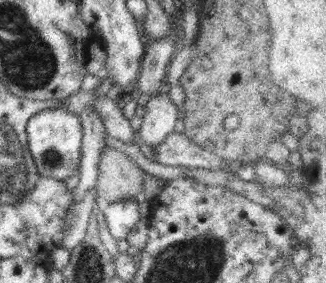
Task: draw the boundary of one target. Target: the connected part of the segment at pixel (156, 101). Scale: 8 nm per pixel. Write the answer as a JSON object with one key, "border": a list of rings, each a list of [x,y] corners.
{"border":[[[158,91],[145,106],[142,125],[138,131],[141,144],[158,147],[175,130],[176,121],[181,117],[180,110],[170,100],[169,95]]]}

